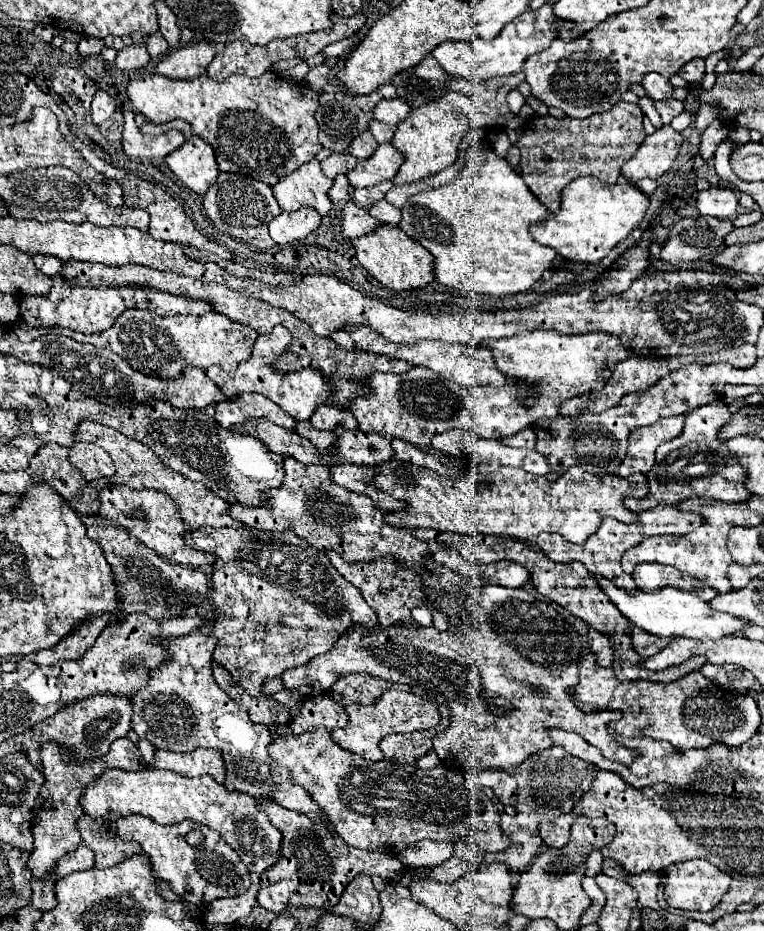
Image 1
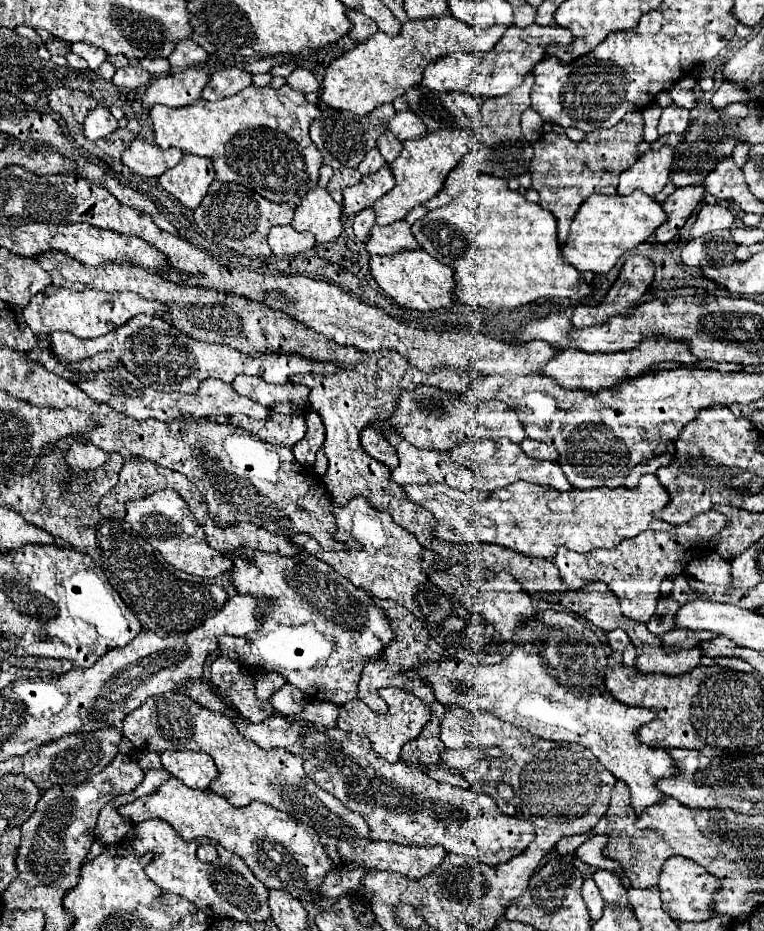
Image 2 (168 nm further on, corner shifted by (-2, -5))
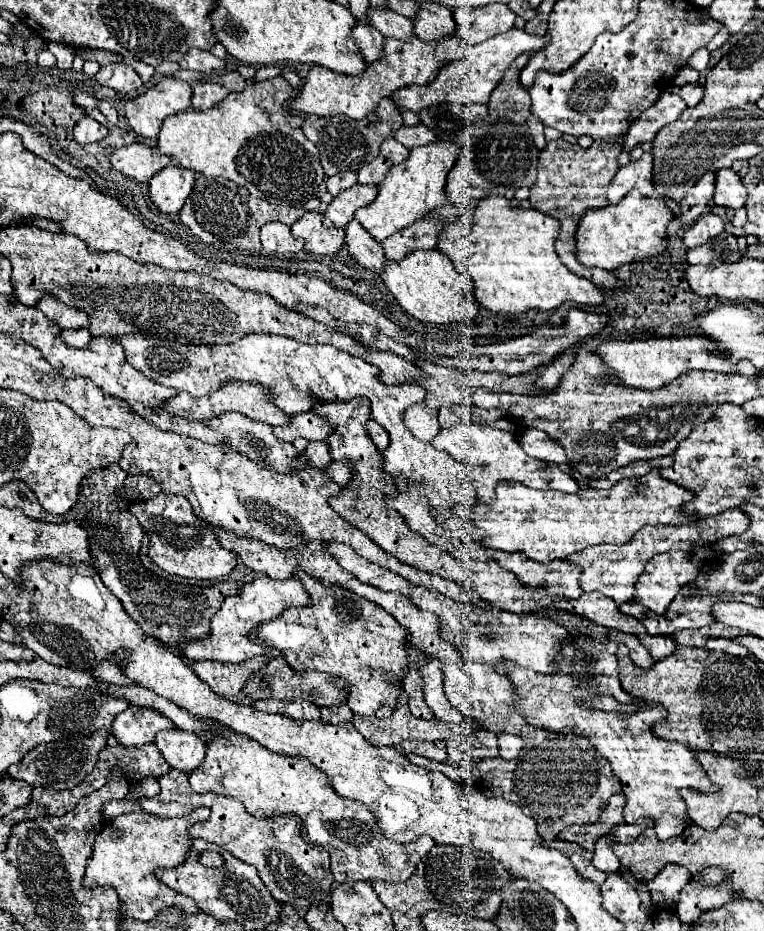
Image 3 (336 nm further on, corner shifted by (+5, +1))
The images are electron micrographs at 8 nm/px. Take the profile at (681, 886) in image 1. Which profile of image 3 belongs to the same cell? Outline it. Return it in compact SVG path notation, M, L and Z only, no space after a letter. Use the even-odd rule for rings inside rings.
M666 865L646 887L654 901L678 901L682 887L690 881L690 873L682 865Z

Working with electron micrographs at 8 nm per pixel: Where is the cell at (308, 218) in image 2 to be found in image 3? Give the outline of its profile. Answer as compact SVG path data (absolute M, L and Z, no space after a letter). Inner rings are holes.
M306 213L296 225L292 225L292 235L304 239L304 251L312 255L334 255L344 245L344 229L324 229L322 213Z

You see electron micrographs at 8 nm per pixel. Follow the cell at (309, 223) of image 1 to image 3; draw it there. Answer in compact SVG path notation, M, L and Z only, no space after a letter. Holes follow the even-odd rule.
M268 223L260 229L260 241L268 253L288 255L298 253L304 247L304 241L296 241L290 233L290 227L284 223Z

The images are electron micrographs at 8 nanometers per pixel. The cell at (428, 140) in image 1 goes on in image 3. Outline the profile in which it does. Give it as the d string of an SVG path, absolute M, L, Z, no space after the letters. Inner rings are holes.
M436 141L412 149L410 159L404 161L404 165L394 165L390 169L388 177L384 179L384 185L378 187L378 197L372 201L372 205L358 209L354 217L378 243L382 243L392 233L412 225L418 219L424 219L424 215L430 213L432 209L450 205L444 187L446 177L458 159L458 153L460 149L448 141Z

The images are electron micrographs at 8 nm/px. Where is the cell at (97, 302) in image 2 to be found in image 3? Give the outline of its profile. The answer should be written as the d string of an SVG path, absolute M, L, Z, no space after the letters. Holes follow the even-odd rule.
M44 297L36 309L40 309L46 317L50 317L60 329L78 329L78 327L88 327L88 315L78 313L78 309L72 309L64 303L60 303L54 297Z

